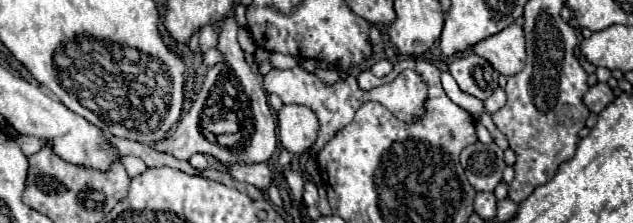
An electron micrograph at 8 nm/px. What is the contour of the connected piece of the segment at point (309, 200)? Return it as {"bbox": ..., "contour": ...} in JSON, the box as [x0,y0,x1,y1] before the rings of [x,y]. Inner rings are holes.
{"bbox":[303,182,319,206],"contour":[[[305,182],[305,190],[303,190],[303,202],[305,202],[305,206],[315,206],[317,200],[319,200],[319,196],[317,196],[315,184],[313,182]]]}

